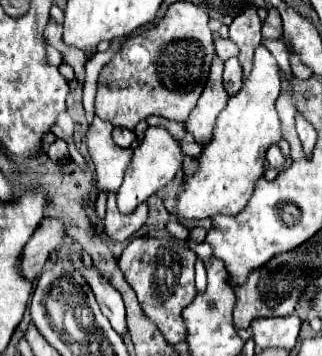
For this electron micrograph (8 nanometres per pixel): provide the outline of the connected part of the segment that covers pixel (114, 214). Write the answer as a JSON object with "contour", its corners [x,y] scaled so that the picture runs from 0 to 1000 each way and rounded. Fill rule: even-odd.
{"contour":[[[342,542],[329,576],[323,654],[354,677],[391,677],[410,654],[422,654],[453,626],[453,604],[460,604],[460,581],[447,570],[416,598],[404,598],[404,610],[379,610],[379,598],[360,587],[360,553]]]}

